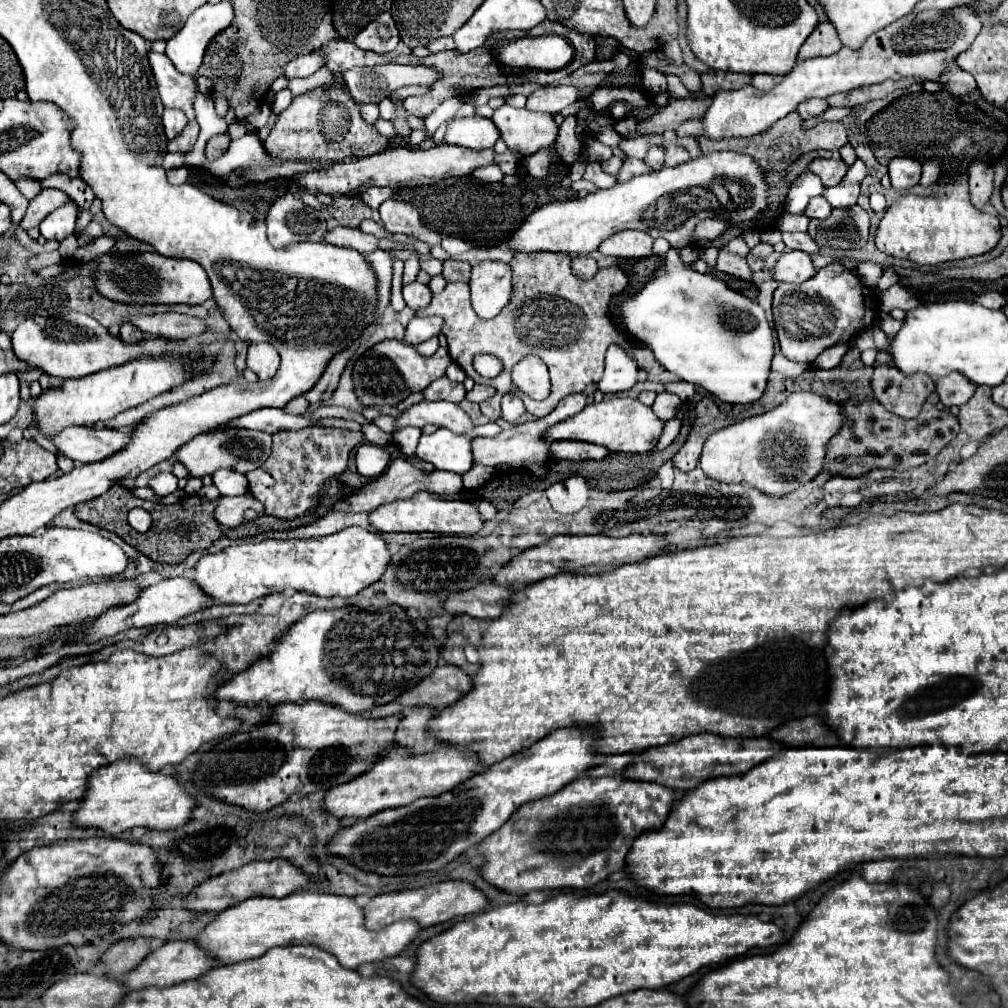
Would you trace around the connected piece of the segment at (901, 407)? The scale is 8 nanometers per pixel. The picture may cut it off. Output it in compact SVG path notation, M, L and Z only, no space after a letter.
M874 367L874 381L872 389L876 401L880 401L888 411L904 417L914 419L926 397L936 391L936 383L922 373L906 377L896 367Z

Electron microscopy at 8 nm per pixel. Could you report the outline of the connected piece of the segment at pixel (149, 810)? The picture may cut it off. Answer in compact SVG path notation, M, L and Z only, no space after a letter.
M136 759L118 761L112 765L104 765L96 769L86 785L84 799L80 807L74 811L72 825L74 827L96 827L106 837L116 837L122 831L130 831L134 827L146 829L174 829L182 827L194 809L194 799L190 799L182 785L172 775L152 773L142 767Z

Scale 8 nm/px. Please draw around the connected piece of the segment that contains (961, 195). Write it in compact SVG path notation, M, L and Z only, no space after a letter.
M954 162L951 169L942 173L938 180L936 195L932 195L932 197L902 195L886 209L886 213L878 225L878 231L876 231L876 247L892 257L910 259L920 265L938 265L944 261L956 261L956 259L966 259L966 257L976 257L976 255L988 253L1000 241L1000 221L996 215L976 211L968 196L968 175L958 169L957 163Z

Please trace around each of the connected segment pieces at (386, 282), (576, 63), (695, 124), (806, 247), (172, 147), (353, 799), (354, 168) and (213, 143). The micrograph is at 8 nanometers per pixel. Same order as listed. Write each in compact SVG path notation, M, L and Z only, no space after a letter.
M376 249L372 251L366 261L374 267L376 271L376 279L378 279L378 319L384 313L384 307L390 301L390 281L392 281L392 259L388 255L388 251Z
M570 31L570 43L574 47L574 59L572 59L572 71L588 65L594 61L596 43L590 35L576 35L576 31Z
M690 119L690 121L684 121L678 131L677 136L700 136L704 131L704 125L702 119Z
M784 233L784 245L788 249L798 249L808 255L820 253L820 247L814 243L814 239L808 233Z
M188 121L184 131L176 139L168 141L168 151L170 153L186 153L186 151L190 151L194 141L196 141L196 137L198 137L198 131L200 131L198 123L196 121Z
M446 745L424 755L408 755L404 749L392 747L390 751L386 751L386 759L382 759L382 763L374 767L374 771L366 771L366 775L358 775L358 779L326 791L322 809L338 819L366 819L388 807L410 805L420 797L442 795L444 791L450 791L458 783L476 775L480 769L482 765L478 763L476 755Z
M434 145L430 149L408 149L396 147L386 149L376 155L352 159L352 161L338 161L334 167L326 167L326 171L310 171L294 175L294 181L304 189L304 193L328 193L328 195L354 195L360 187L416 187L416 185L430 185L438 183L448 177L462 177L472 173L476 167L484 167L494 163L494 149L486 151L472 151L466 147L456 145Z
M224 133L224 135L214 135L214 137L208 141L208 145L206 145L206 157L208 157L210 161L222 157L222 155L226 153L226 149L228 149L228 141L230 141L228 133Z

